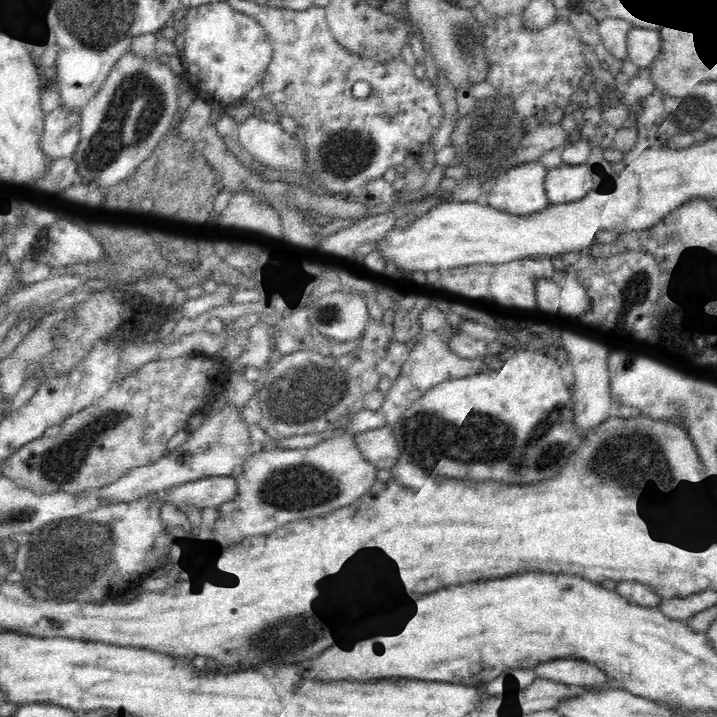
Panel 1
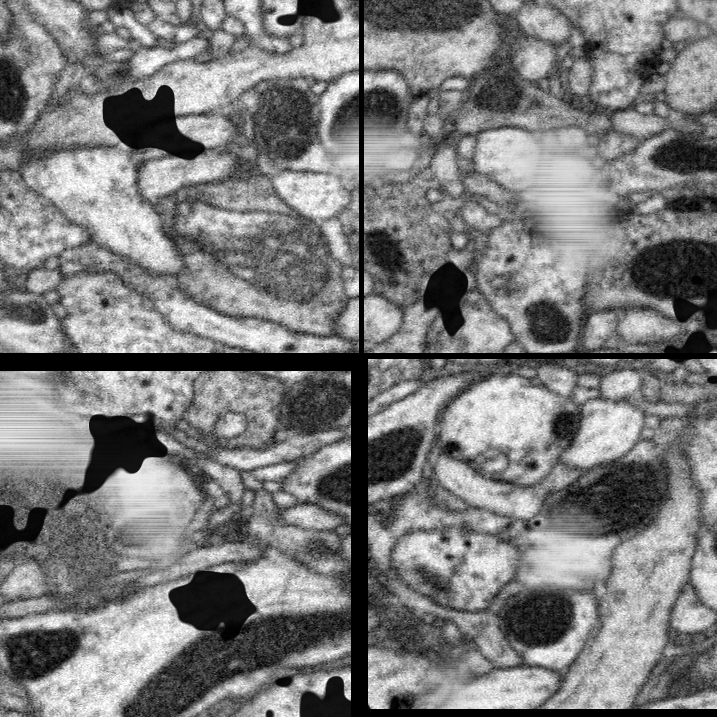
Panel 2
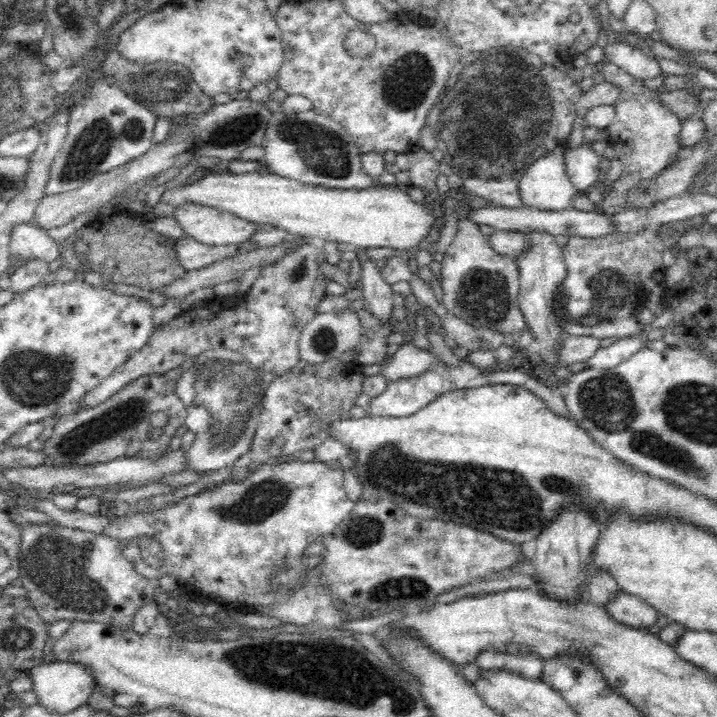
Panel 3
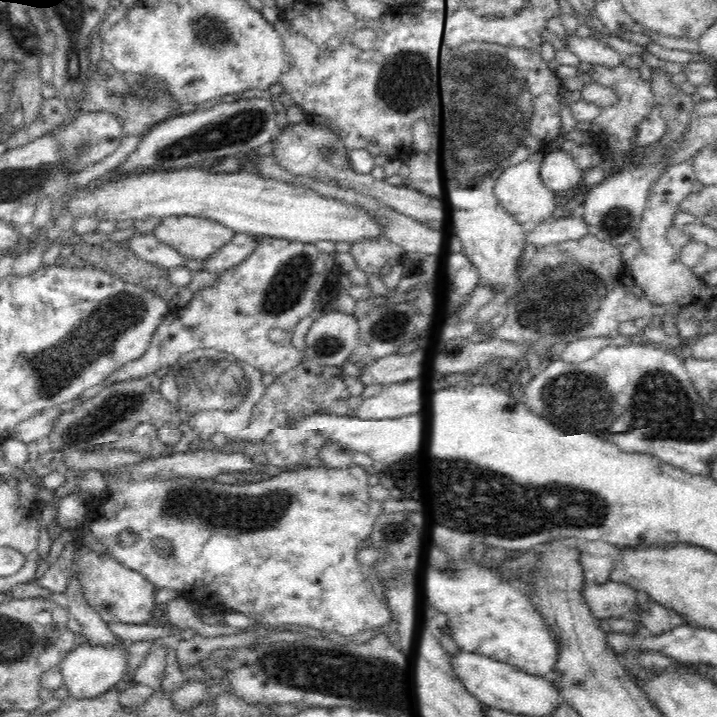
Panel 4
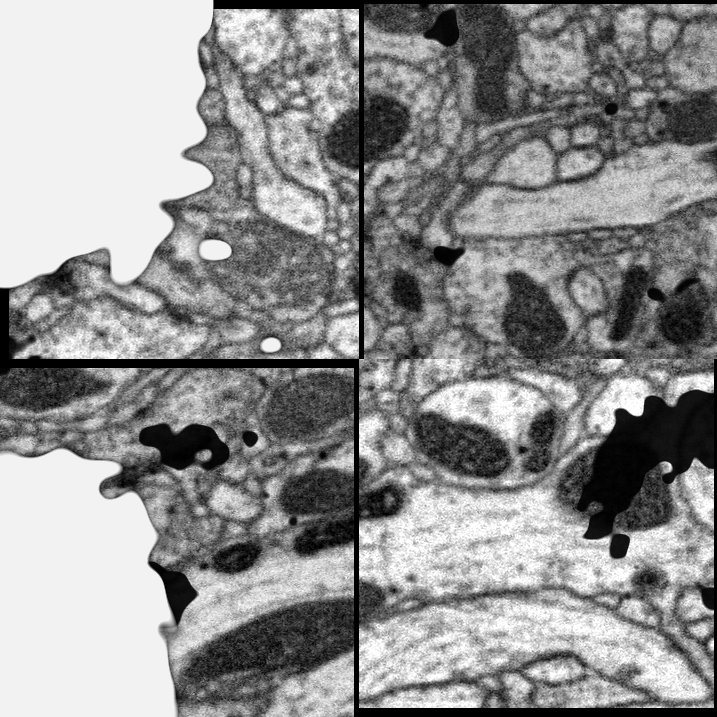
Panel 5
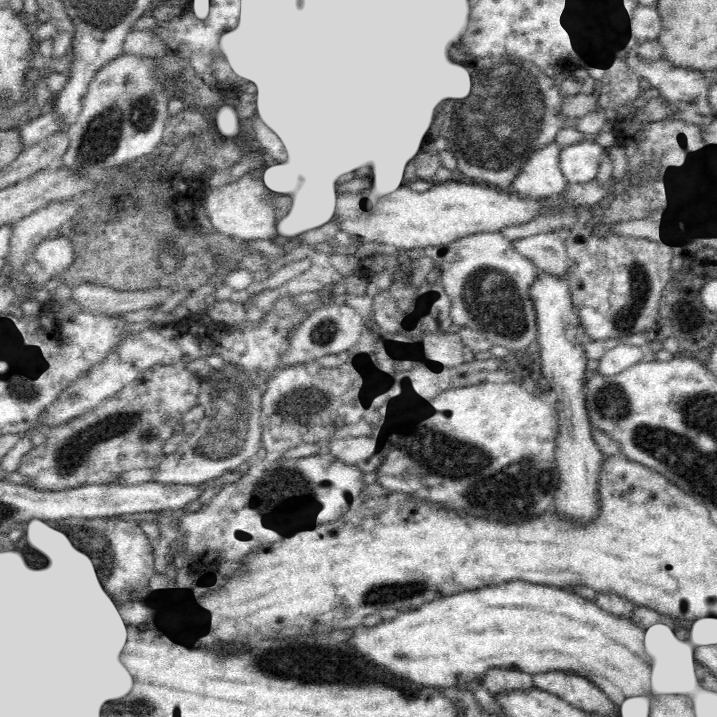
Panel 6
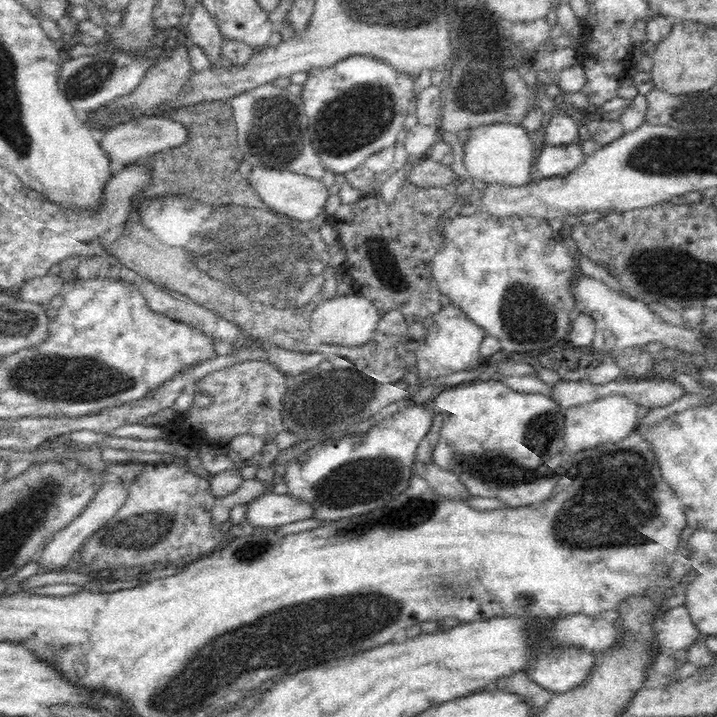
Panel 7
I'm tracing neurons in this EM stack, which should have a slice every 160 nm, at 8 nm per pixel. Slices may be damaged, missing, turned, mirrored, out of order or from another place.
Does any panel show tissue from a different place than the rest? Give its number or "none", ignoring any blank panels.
none

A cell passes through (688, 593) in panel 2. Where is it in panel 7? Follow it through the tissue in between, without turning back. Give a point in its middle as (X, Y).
(673, 630)

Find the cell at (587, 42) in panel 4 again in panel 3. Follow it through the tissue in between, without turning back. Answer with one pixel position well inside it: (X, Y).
(629, 57)

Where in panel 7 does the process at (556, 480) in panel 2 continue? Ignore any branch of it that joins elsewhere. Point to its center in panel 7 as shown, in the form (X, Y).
(446, 484)

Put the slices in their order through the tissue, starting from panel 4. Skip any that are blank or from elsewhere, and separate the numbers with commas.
4, 3, 6, 1, 5, 7, 2

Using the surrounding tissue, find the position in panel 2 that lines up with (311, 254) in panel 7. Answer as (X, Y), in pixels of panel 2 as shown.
(321, 254)

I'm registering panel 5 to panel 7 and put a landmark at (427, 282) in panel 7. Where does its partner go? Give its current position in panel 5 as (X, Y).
(442, 291)

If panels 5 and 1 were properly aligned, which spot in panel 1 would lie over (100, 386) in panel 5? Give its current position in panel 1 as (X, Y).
(104, 366)

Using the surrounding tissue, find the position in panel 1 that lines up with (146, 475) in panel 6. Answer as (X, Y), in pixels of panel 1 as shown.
(143, 473)

